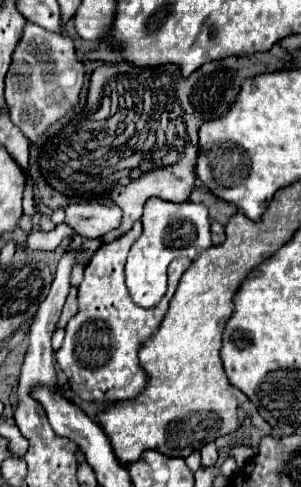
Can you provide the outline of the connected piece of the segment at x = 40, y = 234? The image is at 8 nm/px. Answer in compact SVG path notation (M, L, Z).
M64 223L56 225L56 229L50 231L50 233L46 233L46 231L32 231L28 235L26 247L28 249L40 249L40 251L52 251L52 249L56 249L60 245L60 241L64 237L70 237L72 233L74 231L68 225L64 225Z

